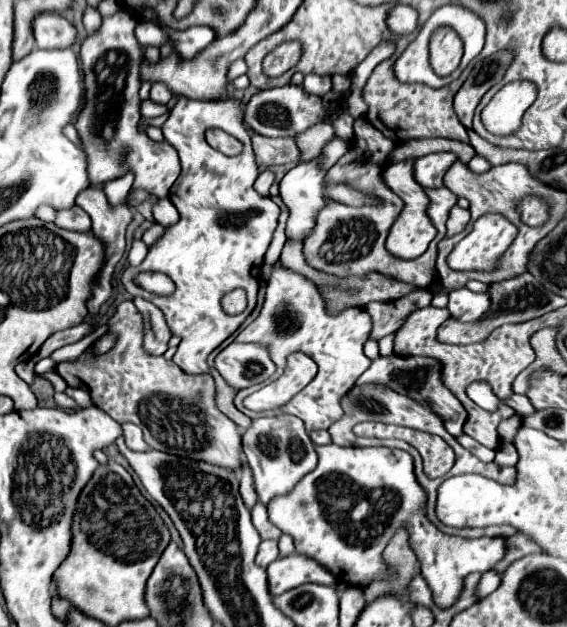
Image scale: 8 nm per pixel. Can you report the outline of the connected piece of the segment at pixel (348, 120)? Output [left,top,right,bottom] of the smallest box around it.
[334,115,354,141]

